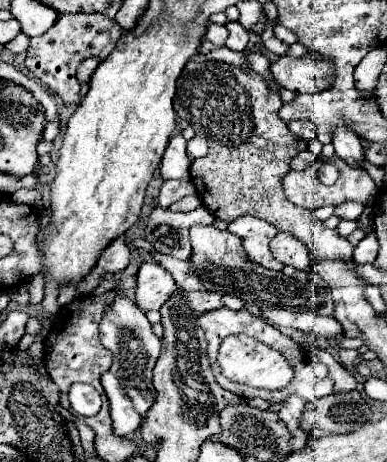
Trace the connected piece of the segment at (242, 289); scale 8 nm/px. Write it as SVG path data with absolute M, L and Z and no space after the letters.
M213 225L191 227L191 265L199 273L207 291L237 295L245 303L255 303L259 307L281 307L295 311L317 311L323 315L333 315L333 297L327 287L315 281L295 281L281 271L265 269L263 265L251 261L241 245L241 239L227 231L217 231Z

